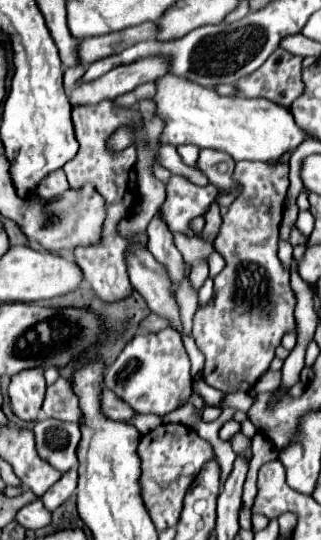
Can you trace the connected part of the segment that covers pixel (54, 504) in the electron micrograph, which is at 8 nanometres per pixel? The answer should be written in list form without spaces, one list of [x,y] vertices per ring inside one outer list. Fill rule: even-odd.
[[[71,469],[41,497],[41,501],[47,511],[55,511],[61,503],[65,503],[75,493],[75,489],[77,489],[77,471]]]

